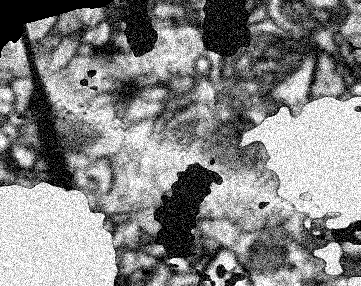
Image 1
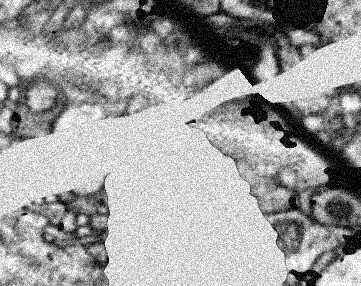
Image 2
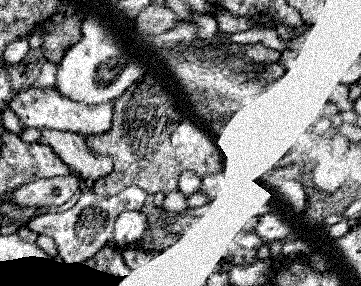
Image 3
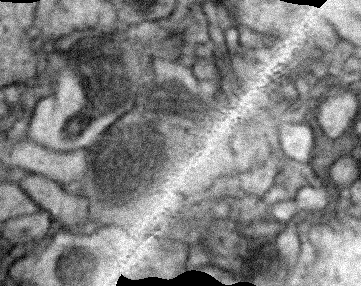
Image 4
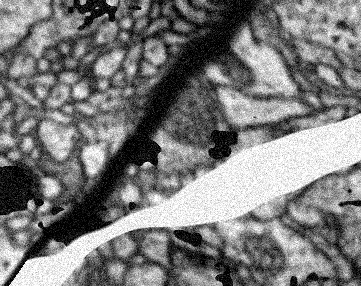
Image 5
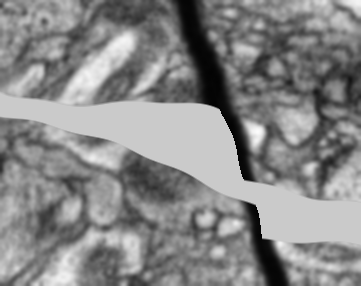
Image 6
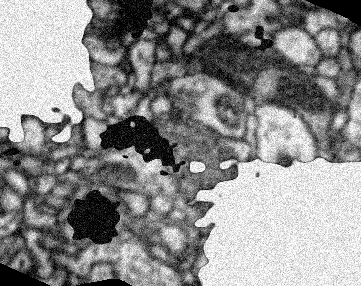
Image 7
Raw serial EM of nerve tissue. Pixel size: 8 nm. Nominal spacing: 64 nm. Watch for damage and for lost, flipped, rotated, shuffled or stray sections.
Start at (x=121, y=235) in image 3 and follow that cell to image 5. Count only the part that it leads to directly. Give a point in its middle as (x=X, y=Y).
(x=208, y=237)

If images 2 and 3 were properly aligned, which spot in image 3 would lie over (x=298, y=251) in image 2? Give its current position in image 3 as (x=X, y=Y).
(x=73, y=234)

